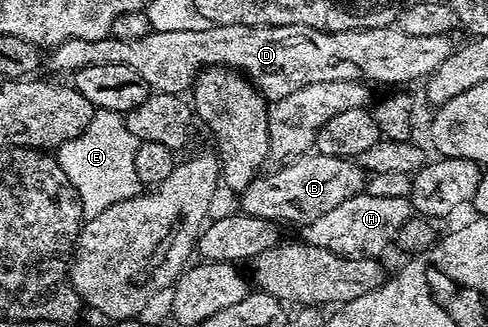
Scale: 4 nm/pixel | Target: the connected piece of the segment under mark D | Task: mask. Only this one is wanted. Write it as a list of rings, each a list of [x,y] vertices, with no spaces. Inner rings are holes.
[[[207,25],[206,27],[181,27],[177,31],[152,31],[149,35],[145,35],[145,39],[117,39],[116,37],[102,37],[101,39],[65,39],[65,43],[54,46],[46,54],[45,65],[49,70],[55,73],[67,73],[73,75],[81,67],[102,67],[105,63],[117,63],[121,67],[129,67],[133,71],[137,71],[137,75],[141,75],[141,79],[145,79],[148,90],[157,93],[173,93],[183,95],[194,86],[195,76],[200,69],[206,69],[209,65],[222,65],[224,69],[237,69],[264,97],[268,102],[277,99],[285,99],[285,95],[293,95],[293,91],[301,91],[301,87],[309,87],[313,83],[341,83],[342,81],[362,81],[364,83],[372,83],[376,81],[379,85],[391,85],[387,87],[403,87],[406,81],[419,81],[430,77],[433,71],[437,71],[437,67],[441,67],[441,63],[445,63],[445,59],[449,59],[449,55],[457,48],[456,42],[451,42],[452,38],[446,33],[441,35],[405,35],[405,31],[401,31],[395,25],[386,25],[385,27],[373,27],[372,29],[354,29],[353,31],[337,31],[330,33],[329,31],[317,31],[313,27],[301,27],[300,25]]]

